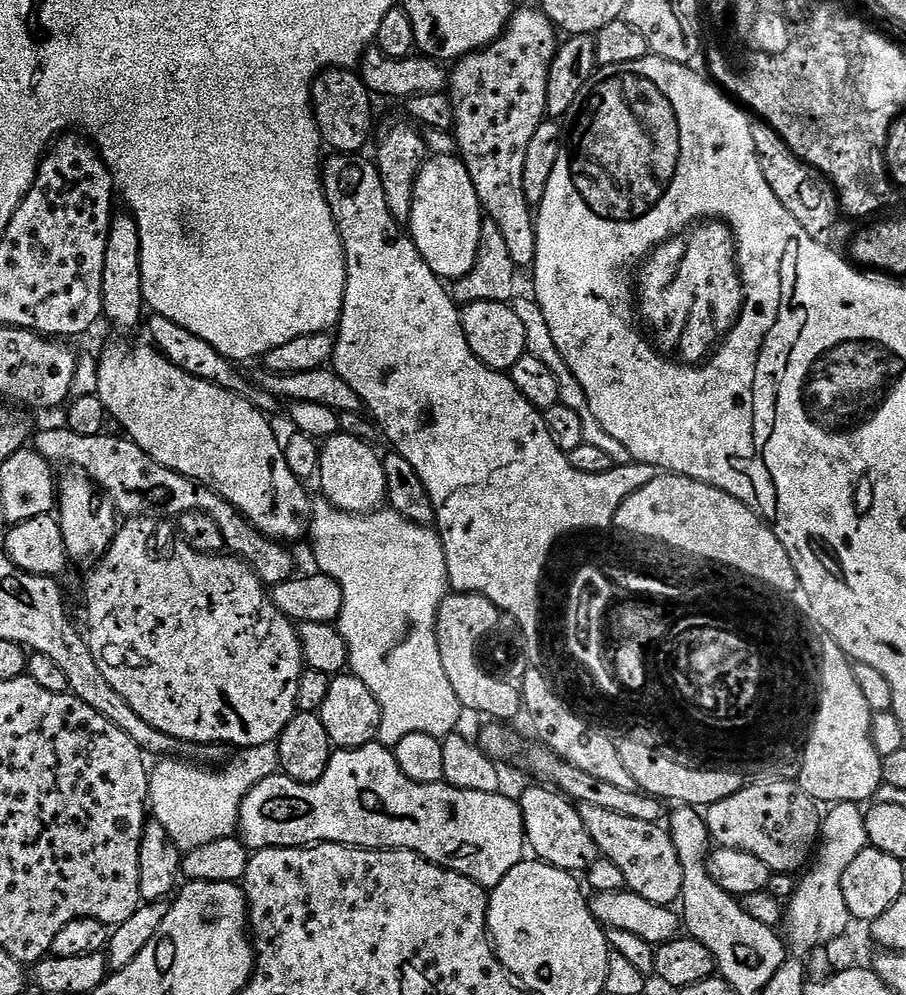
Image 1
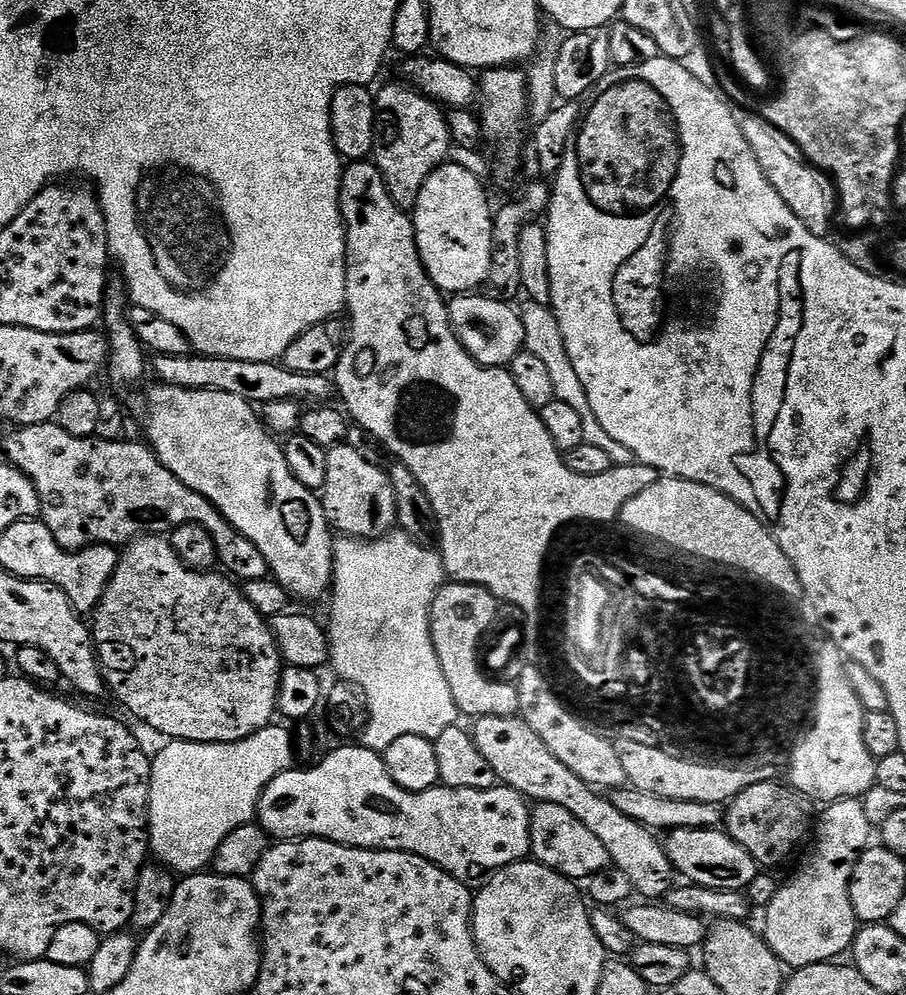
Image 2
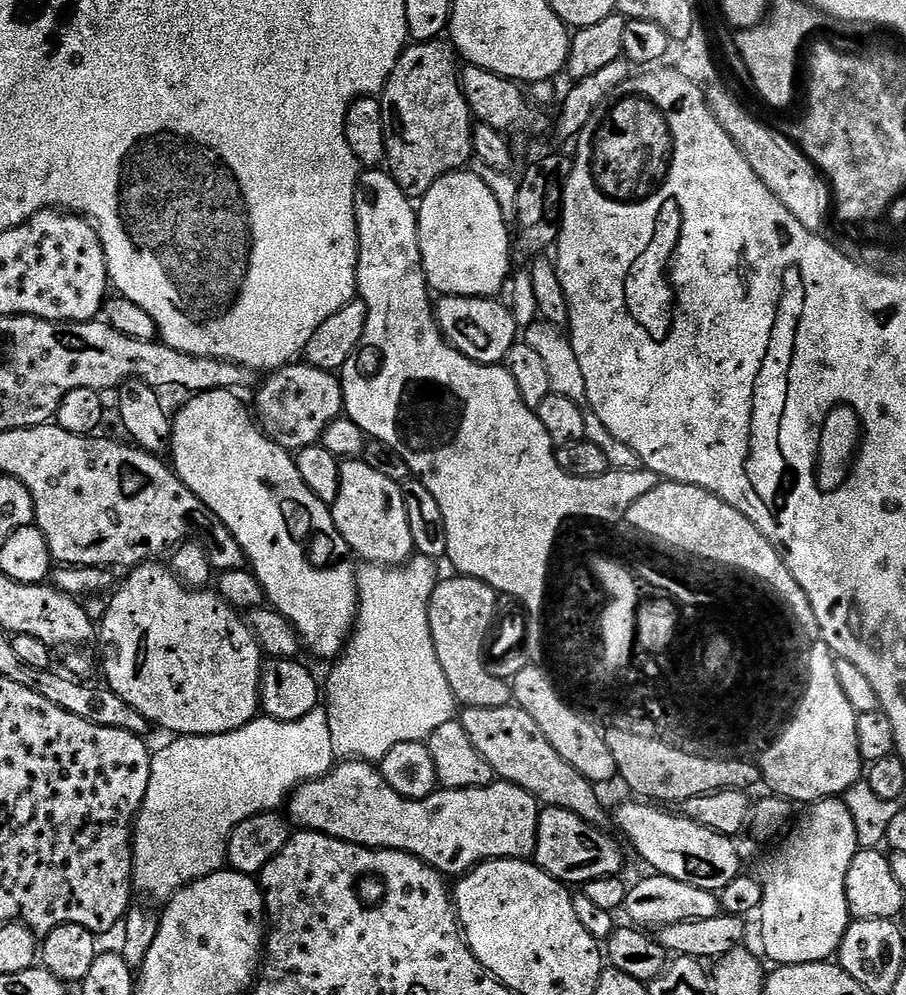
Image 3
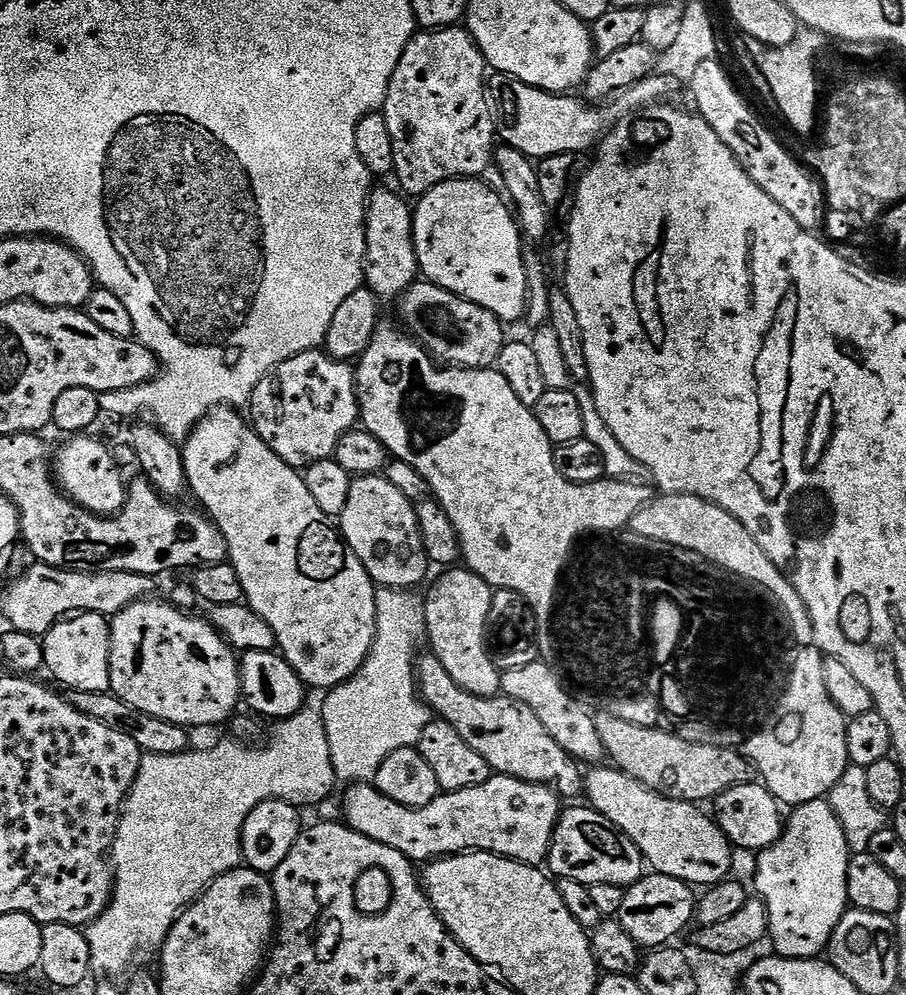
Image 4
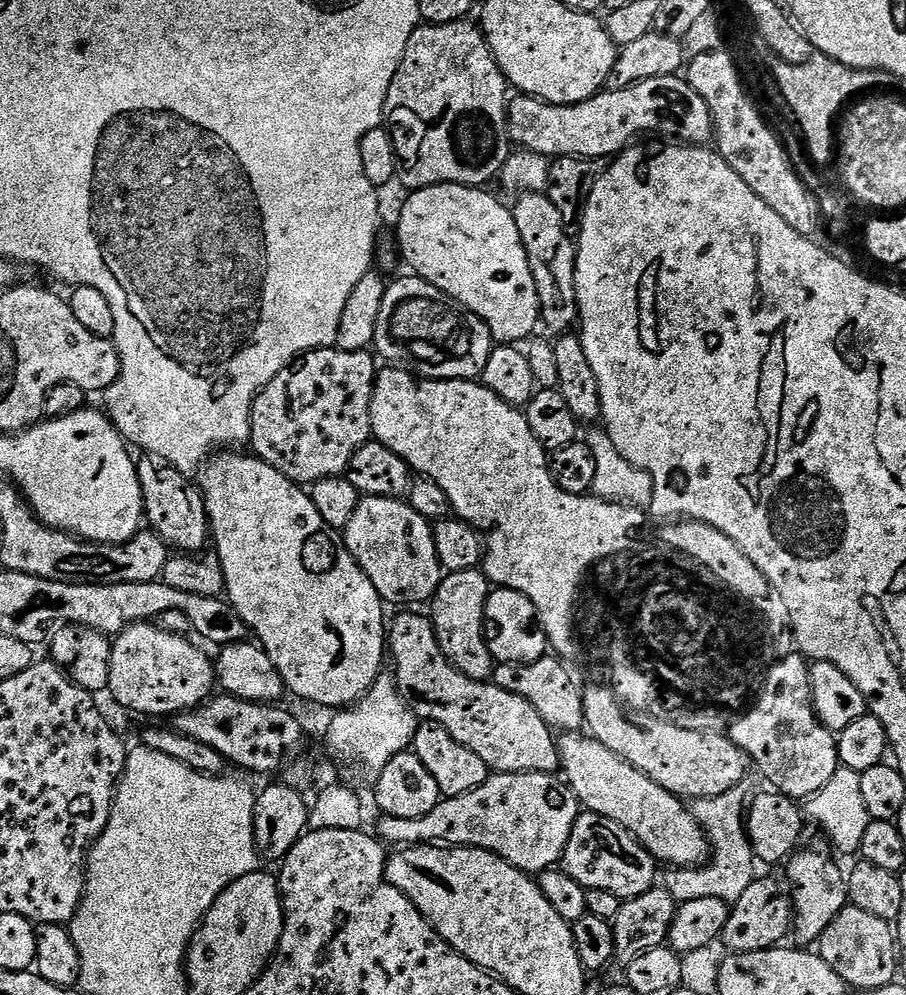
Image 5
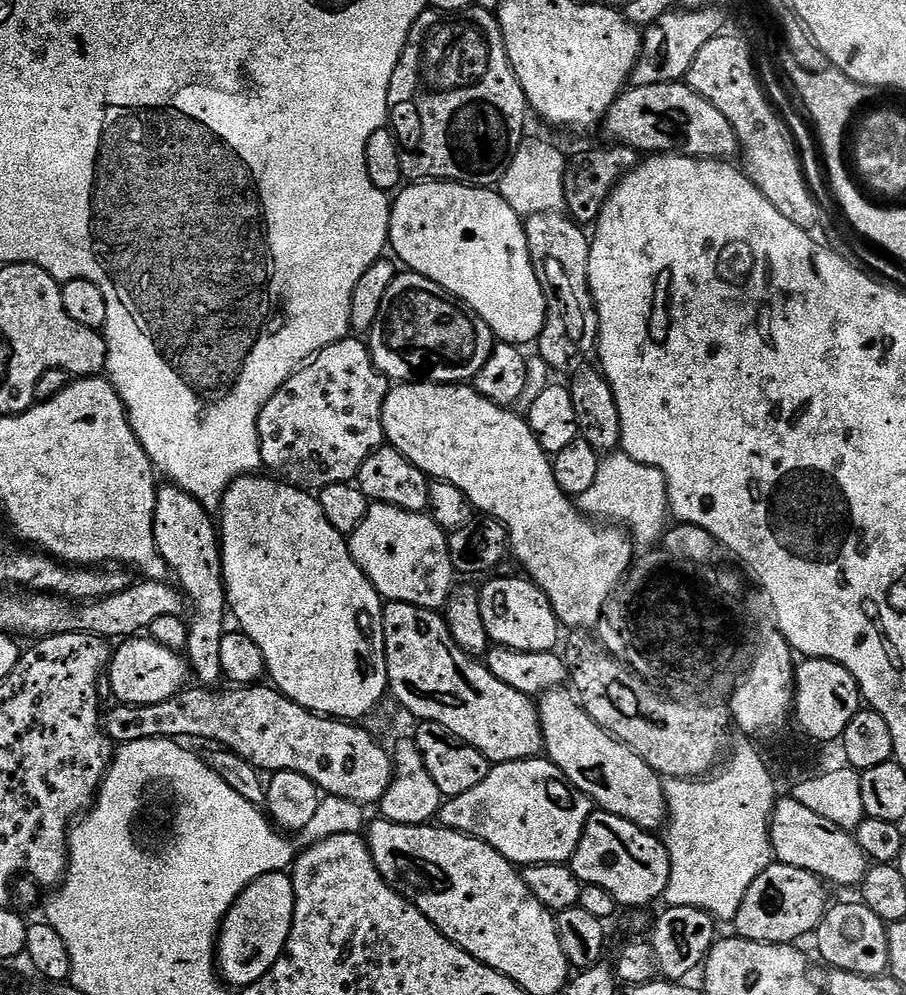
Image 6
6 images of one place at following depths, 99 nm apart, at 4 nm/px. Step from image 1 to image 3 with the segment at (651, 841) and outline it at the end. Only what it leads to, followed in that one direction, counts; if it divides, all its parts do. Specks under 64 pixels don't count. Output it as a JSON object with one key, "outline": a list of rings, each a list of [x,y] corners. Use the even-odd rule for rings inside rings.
{"outline":[[[512,704],[504,705],[498,709],[467,708],[459,713],[460,725],[470,734],[470,742],[478,746],[478,754],[490,762],[497,777],[501,781],[516,784],[526,790],[532,797],[540,801],[541,805],[550,808],[565,808],[578,818],[594,825],[601,823],[604,812],[600,809],[600,800],[596,797],[597,785],[578,774],[566,758],[562,758],[546,742],[546,734],[538,730],[534,718],[526,714],[526,710],[517,708]]]}

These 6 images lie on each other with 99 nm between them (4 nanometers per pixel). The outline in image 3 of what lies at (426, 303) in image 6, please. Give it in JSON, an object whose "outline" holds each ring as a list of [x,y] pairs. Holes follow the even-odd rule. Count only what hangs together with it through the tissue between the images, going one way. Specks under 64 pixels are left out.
{"outline":[[[444,296],[441,301],[434,308],[436,323],[444,339],[463,356],[479,364],[499,365],[512,345],[517,343],[518,329],[507,303],[499,304],[499,299],[487,296]]]}

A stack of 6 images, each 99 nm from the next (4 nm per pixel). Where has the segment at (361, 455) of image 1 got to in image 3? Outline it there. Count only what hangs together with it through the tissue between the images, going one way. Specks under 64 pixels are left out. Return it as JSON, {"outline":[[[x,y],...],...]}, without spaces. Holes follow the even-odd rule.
{"outline":[[[348,458],[341,463],[338,498],[330,507],[338,534],[361,561],[398,568],[412,559],[416,547],[414,534],[410,534],[410,518],[406,518],[404,489],[386,474],[378,474],[363,458]]]}

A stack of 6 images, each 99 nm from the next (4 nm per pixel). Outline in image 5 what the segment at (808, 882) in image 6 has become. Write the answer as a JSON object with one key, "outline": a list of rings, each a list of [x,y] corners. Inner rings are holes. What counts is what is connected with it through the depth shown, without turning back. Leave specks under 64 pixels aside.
{"outline":[[[768,876],[753,880],[752,884],[731,905],[732,913],[724,927],[722,944],[728,947],[729,953],[757,952],[774,948],[785,943],[784,940],[794,928],[793,893],[789,885],[782,882],[779,884],[774,877]]]}

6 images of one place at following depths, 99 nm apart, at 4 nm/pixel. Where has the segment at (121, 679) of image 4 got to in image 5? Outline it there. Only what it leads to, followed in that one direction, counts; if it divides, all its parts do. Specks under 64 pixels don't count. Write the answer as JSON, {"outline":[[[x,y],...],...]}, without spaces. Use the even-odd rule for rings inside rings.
{"outline":[[[152,622],[131,624],[111,641],[107,691],[122,707],[144,716],[171,718],[178,712],[200,707],[213,695],[218,679],[213,657],[208,657],[199,643],[190,641],[188,636],[175,636]]]}

